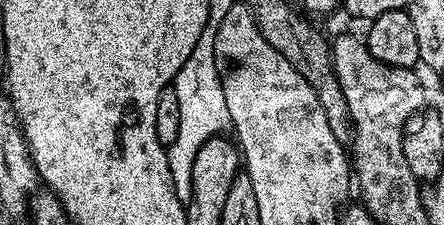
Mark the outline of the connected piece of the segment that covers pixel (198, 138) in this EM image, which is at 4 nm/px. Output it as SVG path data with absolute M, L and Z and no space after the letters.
M211 22L204 26L204 34L200 34L200 42L196 42L196 50L188 54L188 62L180 66L174 75L172 87L180 102L180 128L174 142L167 147L166 157L172 170L172 186L176 186L176 198L184 205L192 198L192 162L196 162L196 154L204 142L214 136L220 136L231 131L232 125L228 114L228 101L224 98L224 86L220 82L220 74L216 70L216 54L214 39L217 23Z

